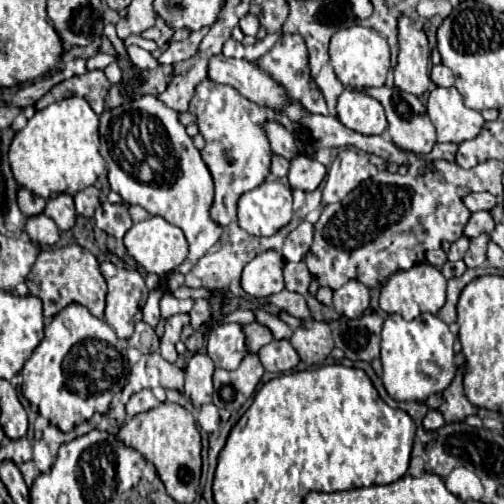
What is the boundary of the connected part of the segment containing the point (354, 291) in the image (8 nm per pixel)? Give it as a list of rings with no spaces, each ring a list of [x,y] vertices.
[[[352,279],[334,291],[334,309],[340,315],[358,319],[370,305],[370,291],[364,283]]]

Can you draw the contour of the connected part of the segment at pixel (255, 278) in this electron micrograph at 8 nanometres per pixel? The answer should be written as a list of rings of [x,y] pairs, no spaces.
[[[278,251],[256,255],[242,271],[242,289],[256,299],[280,293],[284,289],[282,267],[284,257]]]

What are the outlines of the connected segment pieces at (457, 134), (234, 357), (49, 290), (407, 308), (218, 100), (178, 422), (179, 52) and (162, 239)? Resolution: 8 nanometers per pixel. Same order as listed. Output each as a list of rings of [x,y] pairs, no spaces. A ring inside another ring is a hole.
[[[436,87],[428,97],[428,115],[440,143],[462,143],[478,137],[484,119],[478,111],[464,107],[462,95],[452,87]]]
[[[222,323],[208,335],[208,355],[216,367],[236,369],[250,353],[246,347],[246,333],[242,323]]]
[[[66,245],[66,247],[54,247],[54,249],[42,249],[38,255],[30,277],[26,279],[26,285],[30,289],[30,295],[44,301],[44,321],[50,323],[50,319],[64,309],[66,305],[80,303],[84,305],[94,317],[104,317],[104,305],[106,305],[106,279],[100,273],[100,261],[96,255],[92,255],[88,249],[80,245]]]
[[[418,263],[408,271],[398,271],[394,273],[382,287],[380,293],[380,307],[386,313],[398,313],[402,315],[406,321],[412,321],[414,317],[418,317],[420,313],[438,313],[442,309],[442,305],[446,303],[446,279],[440,273],[440,269],[436,269],[430,263]]]
[[[204,79],[200,85],[196,85],[194,97],[190,101],[190,113],[196,117],[196,125],[206,141],[202,159],[214,177],[216,195],[212,205],[212,217],[222,225],[230,225],[236,221],[238,199],[246,191],[252,191],[262,185],[264,179],[270,175],[270,161],[274,151],[270,149],[270,139],[266,137],[264,123],[280,121],[280,125],[296,137],[302,135],[300,131],[304,127],[298,121],[290,121],[286,113],[258,105],[240,95],[234,87],[220,85],[210,79]]]
[[[160,403],[146,413],[138,413],[124,421],[116,437],[154,463],[172,499],[176,499],[178,503],[192,503],[196,499],[202,469],[202,437],[192,413],[188,413],[182,405]]]
[[[205,26],[200,31],[194,31],[186,41],[182,43],[169,43],[168,49],[158,58],[159,64],[174,65],[180,61],[190,59],[196,53],[198,43],[202,41],[202,37],[210,30],[209,26]]]
[[[150,217],[146,221],[134,223],[128,235],[124,235],[124,245],[136,263],[140,263],[148,273],[158,273],[158,275],[176,269],[188,257],[188,241],[184,237],[184,231],[176,225],[170,225],[162,217]]]

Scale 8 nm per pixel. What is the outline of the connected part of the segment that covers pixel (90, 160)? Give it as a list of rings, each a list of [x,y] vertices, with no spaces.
[[[68,97],[36,111],[28,125],[14,135],[8,153],[10,167],[18,185],[44,199],[56,193],[74,195],[84,187],[94,185],[98,175],[104,171],[98,125],[100,117],[92,111],[88,101],[80,97]]]

